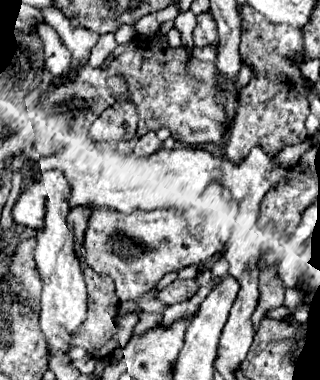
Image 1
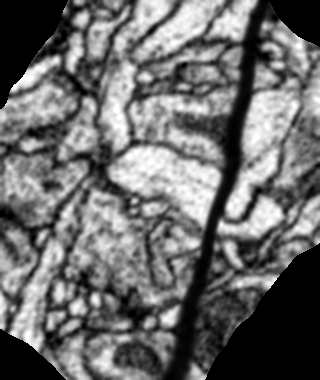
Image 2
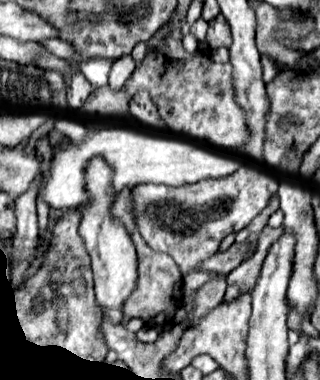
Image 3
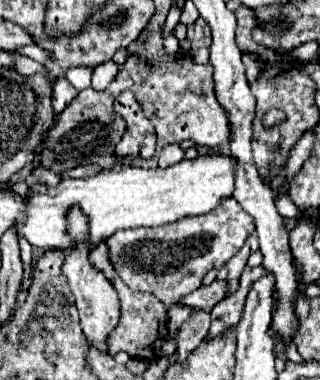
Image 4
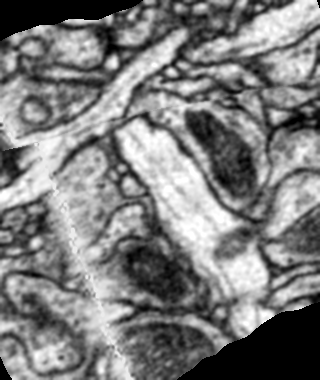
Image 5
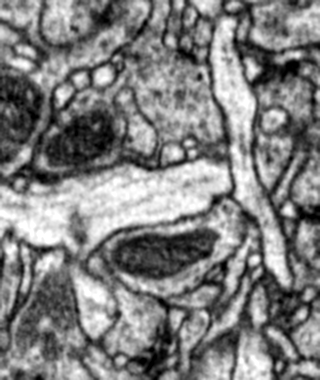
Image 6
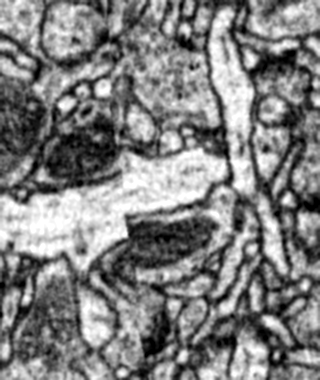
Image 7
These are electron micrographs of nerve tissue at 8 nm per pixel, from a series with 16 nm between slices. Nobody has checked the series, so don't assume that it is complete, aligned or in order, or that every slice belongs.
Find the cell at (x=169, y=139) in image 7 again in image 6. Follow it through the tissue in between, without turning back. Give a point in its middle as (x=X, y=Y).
(x=171, y=153)

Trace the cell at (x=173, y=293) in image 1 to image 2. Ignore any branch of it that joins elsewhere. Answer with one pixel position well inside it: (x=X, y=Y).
(x=195, y=73)

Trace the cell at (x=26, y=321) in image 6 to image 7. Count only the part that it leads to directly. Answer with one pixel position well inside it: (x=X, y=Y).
(x=46, y=342)

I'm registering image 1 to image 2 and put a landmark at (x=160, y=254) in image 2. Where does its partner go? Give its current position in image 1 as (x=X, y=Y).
(x=123, y=104)

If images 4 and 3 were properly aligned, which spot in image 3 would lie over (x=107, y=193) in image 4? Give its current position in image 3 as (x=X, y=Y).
(x=131, y=146)

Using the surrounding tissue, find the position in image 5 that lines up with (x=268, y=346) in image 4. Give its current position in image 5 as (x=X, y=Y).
(x=245, y=25)

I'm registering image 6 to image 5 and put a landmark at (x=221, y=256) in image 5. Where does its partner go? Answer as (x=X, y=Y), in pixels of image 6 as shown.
(x=71, y=209)

